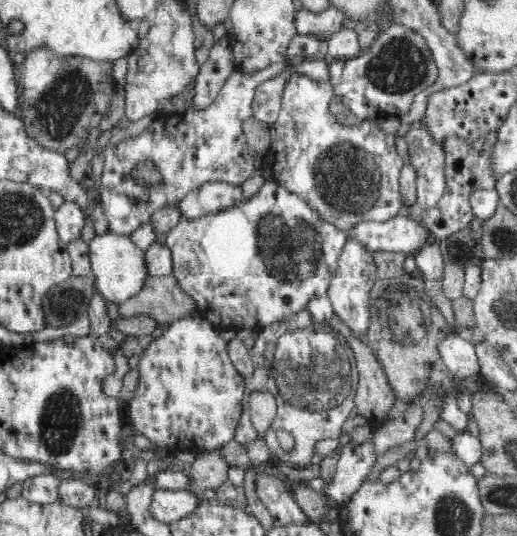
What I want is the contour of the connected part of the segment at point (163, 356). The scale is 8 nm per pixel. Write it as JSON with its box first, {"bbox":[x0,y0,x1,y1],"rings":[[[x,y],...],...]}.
{"bbox":[126,314,243,449],"rings":[[[193,314],[166,326],[158,338],[154,338],[142,353],[138,385],[128,402],[126,412],[138,434],[160,445],[176,449],[218,449],[231,439],[236,422],[242,413],[243,377],[236,371],[228,355],[227,342],[219,334],[220,329],[212,321]]]}

